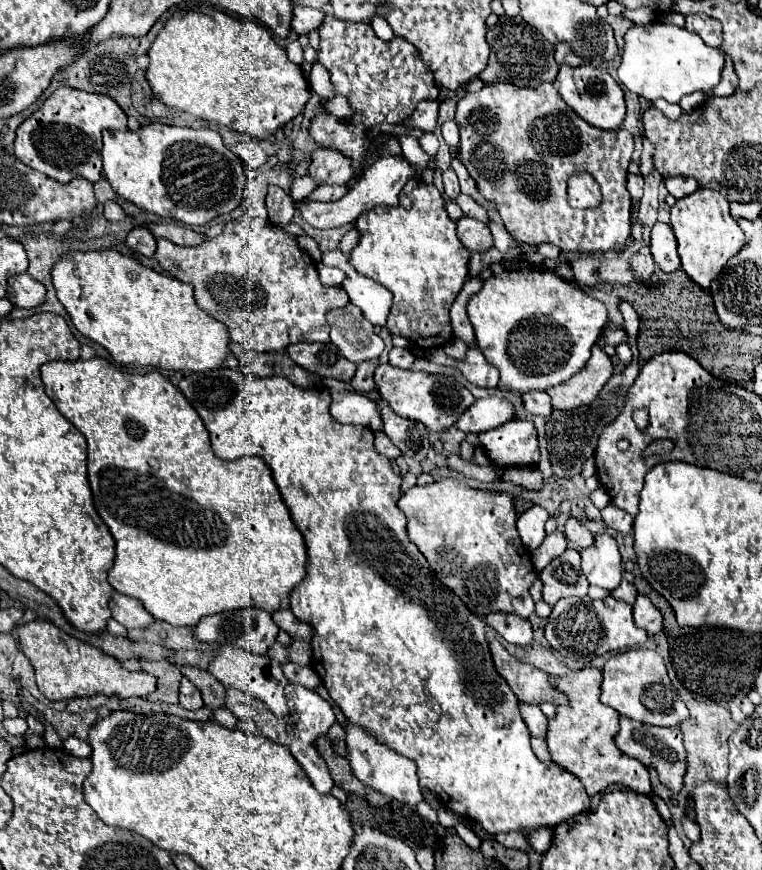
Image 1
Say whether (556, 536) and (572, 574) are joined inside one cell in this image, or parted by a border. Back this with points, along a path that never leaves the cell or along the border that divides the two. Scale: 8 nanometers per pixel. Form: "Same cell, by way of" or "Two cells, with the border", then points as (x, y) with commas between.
Two cells, with the border (538, 572), (541, 572), (552, 560), (555, 560), (555, 557), (561, 557), (561, 555), (565, 553), (568, 547)

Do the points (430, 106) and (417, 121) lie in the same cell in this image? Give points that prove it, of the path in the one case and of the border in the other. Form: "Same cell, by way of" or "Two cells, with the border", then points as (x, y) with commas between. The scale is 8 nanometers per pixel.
Same cell, by way of (426, 119)

